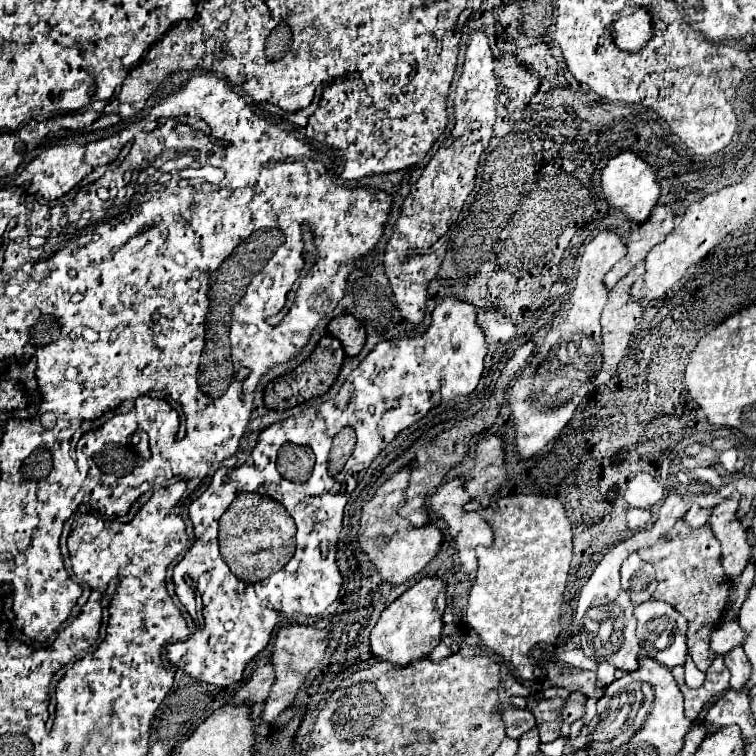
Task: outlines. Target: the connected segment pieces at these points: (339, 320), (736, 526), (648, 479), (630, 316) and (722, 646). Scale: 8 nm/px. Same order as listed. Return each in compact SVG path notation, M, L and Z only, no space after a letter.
M345 313L345 315L333 317L329 321L327 329L329 329L331 335L335 335L341 341L341 345L345 349L345 355L353 357L361 351L361 347L365 343L365 327L353 315Z
M733 493L725 501L721 501L709 517L709 527L721 543L721 565L725 569L725 575L731 579L739 577L751 559L751 547L747 543L745 527L735 515L737 503L739 495Z
M635 475L627 485L625 503L637 509L651 509L663 499L663 495L663 485L657 483L651 475Z
M638 264L632 272L630 272L625 279L621 279L611 291L609 291L609 299L607 299L607 305L603 309L603 315L601 315L601 357L603 357L602 367L597 377L595 377L595 387L599 385L607 385L613 375L617 371L617 367L621 361L623 361L623 355L627 351L627 345L629 345L629 337L633 333L633 329L637 327L639 319L641 319L641 313L643 313L643 307L641 303L633 303L629 301L629 289L631 285L637 281L637 278L645 273L644 265Z
M736 617L733 621L725 621L714 629L713 635L711 635L711 639L709 639L709 647L713 647L715 653L723 655L723 653L727 653L735 643L741 645L741 643L743 643L743 637L745 637L745 633L741 631L738 617Z

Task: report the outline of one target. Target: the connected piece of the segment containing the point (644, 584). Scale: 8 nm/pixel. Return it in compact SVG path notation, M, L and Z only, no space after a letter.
M631 553L621 565L621 587L629 593L633 605L649 601L657 587L655 569L639 559L637 553Z

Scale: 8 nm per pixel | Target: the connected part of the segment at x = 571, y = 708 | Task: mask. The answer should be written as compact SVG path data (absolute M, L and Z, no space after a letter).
M571 693L565 699L563 707L561 707L561 719L563 721L569 721L569 723L573 723L575 719L579 719L583 715L583 703L585 703L585 695Z

